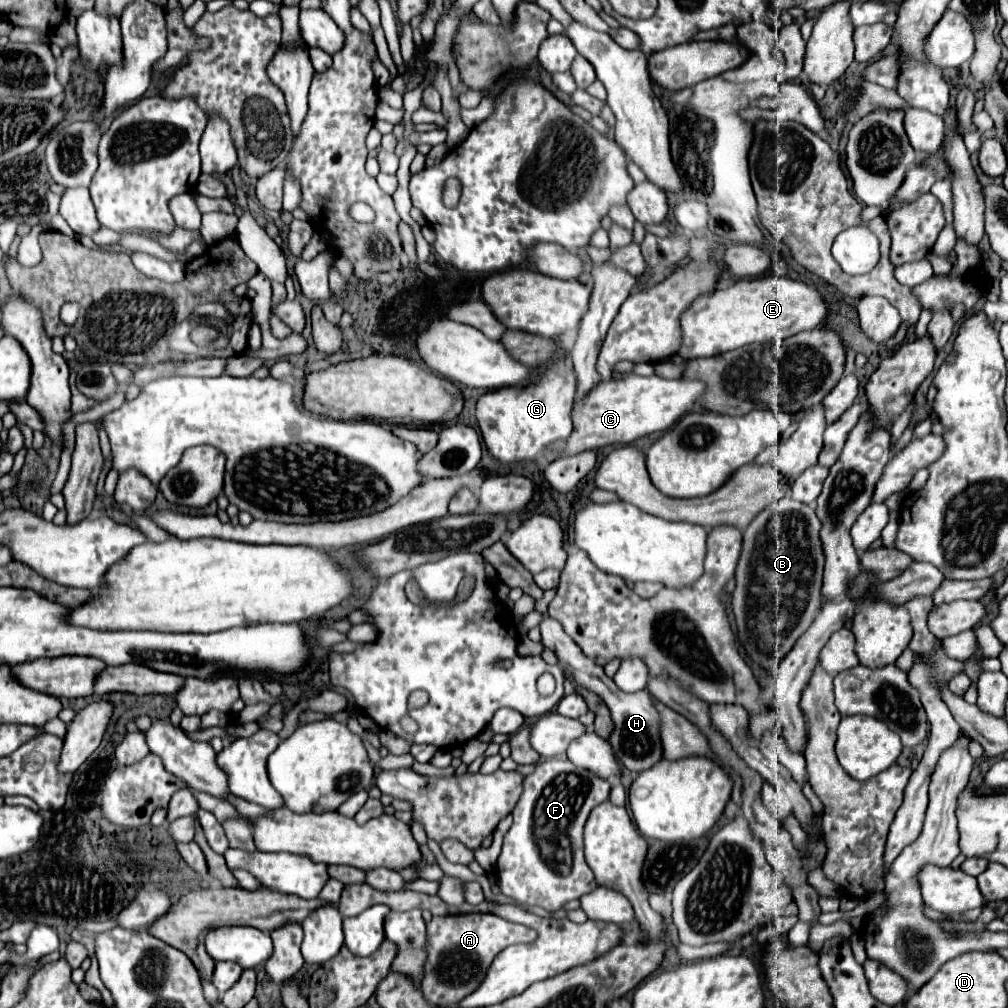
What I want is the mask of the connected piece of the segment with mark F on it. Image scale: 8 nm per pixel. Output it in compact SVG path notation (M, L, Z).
M541 760L533 774L525 778L523 794L513 810L513 824L503 840L503 850L497 860L497 878L501 892L529 906L541 906L549 912L563 908L569 900L579 900L583 894L589 894L597 888L593 870L583 858L583 826L589 818L589 812L609 798L609 782L585 772L583 768L573 766L569 760Z

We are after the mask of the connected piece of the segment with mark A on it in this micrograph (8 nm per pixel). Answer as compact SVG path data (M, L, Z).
M449 914L433 916L427 924L427 960L423 964L421 992L433 1006L457 1006L483 982L493 958L511 944L533 942L537 932L533 928L507 922L495 914Z

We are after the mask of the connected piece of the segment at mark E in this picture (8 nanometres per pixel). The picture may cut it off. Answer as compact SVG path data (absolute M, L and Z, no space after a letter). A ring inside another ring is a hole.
M781 276L737 280L733 286L697 296L693 304L681 314L681 348L683 360L715 356L753 342L781 342L801 330L813 330L823 324L827 316L821 294L803 282Z

